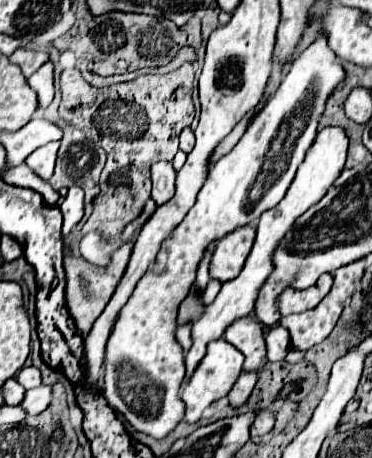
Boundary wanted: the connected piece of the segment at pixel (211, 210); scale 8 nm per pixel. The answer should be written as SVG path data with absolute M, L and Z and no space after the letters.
M318 32L316 40L292 62L290 72L286 74L284 82L280 84L280 88L276 90L272 100L266 104L266 108L260 112L260 116L244 132L244 136L234 146L234 150L228 156L220 158L212 166L212 172L208 174L208 180L206 180L204 188L200 190L196 204L186 214L186 218L176 226L172 236L168 236L164 240L164 244L156 256L156 262L152 264L148 274L144 274L144 278L138 282L132 298L122 308L122 312L114 324L114 332L108 340L108 348L106 348L104 396L106 396L108 404L114 410L120 410L122 416L138 432L144 432L144 434L160 440L160 438L166 438L184 418L186 410L184 410L184 402L180 398L180 388L182 388L186 374L184 374L184 354L182 354L180 344L174 338L176 308L178 308L180 300L184 300L184 294L188 294L188 288L196 280L196 268L198 268L200 258L204 256L206 246L212 240L220 240L228 232L258 220L260 212L276 206L284 198L286 190L290 188L290 184L298 172L298 166L304 162L306 150L312 146L312 142L316 138L318 120L324 114L330 94L336 90L336 86L340 82L344 82L344 78L346 78L346 70L344 70L340 58L328 48L328 38Z

